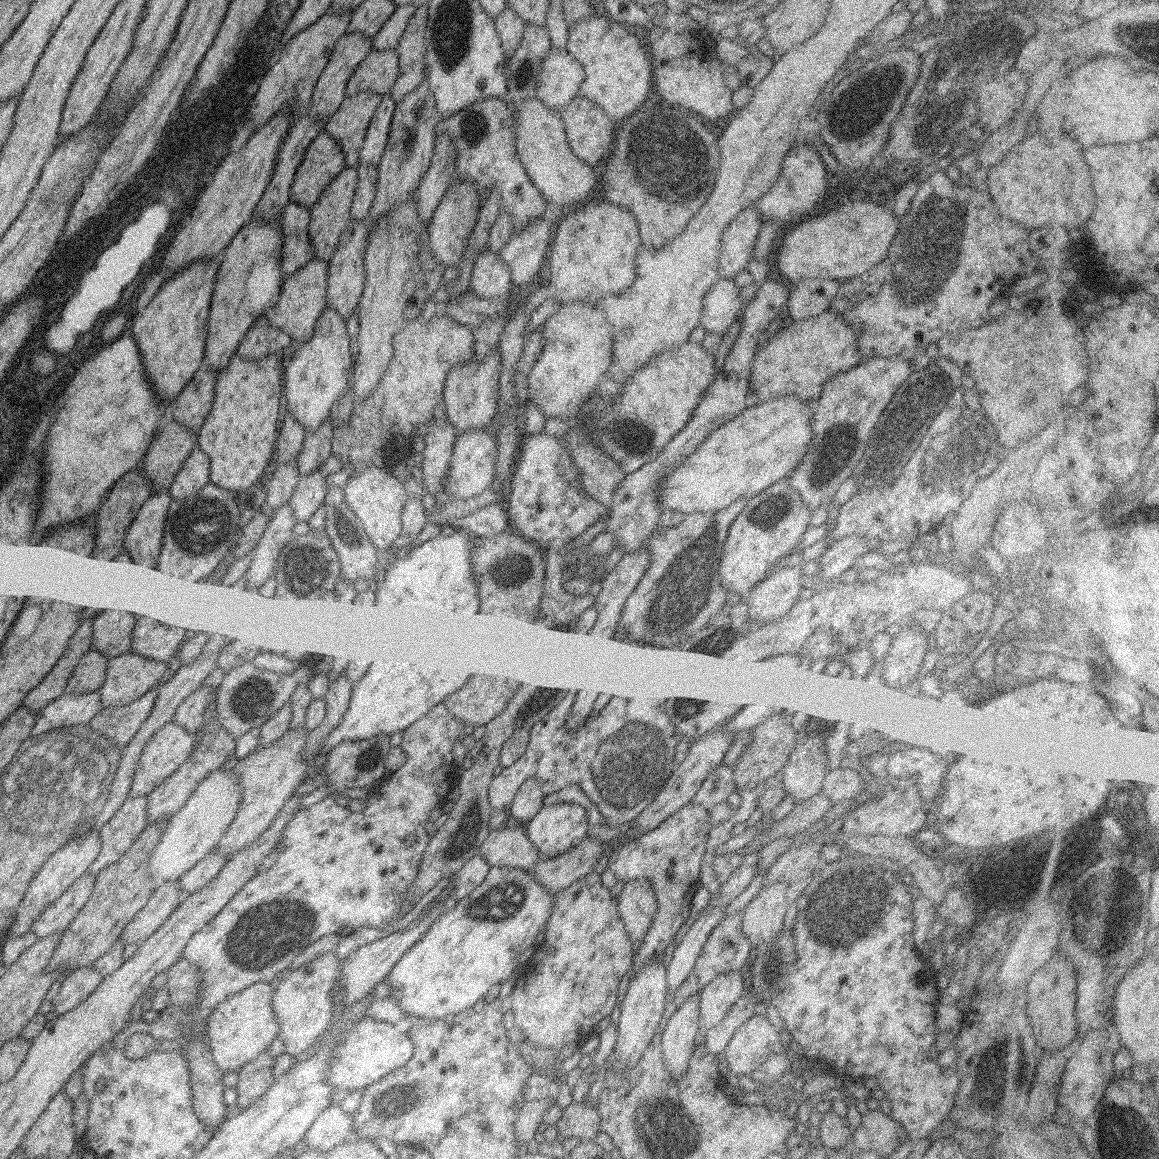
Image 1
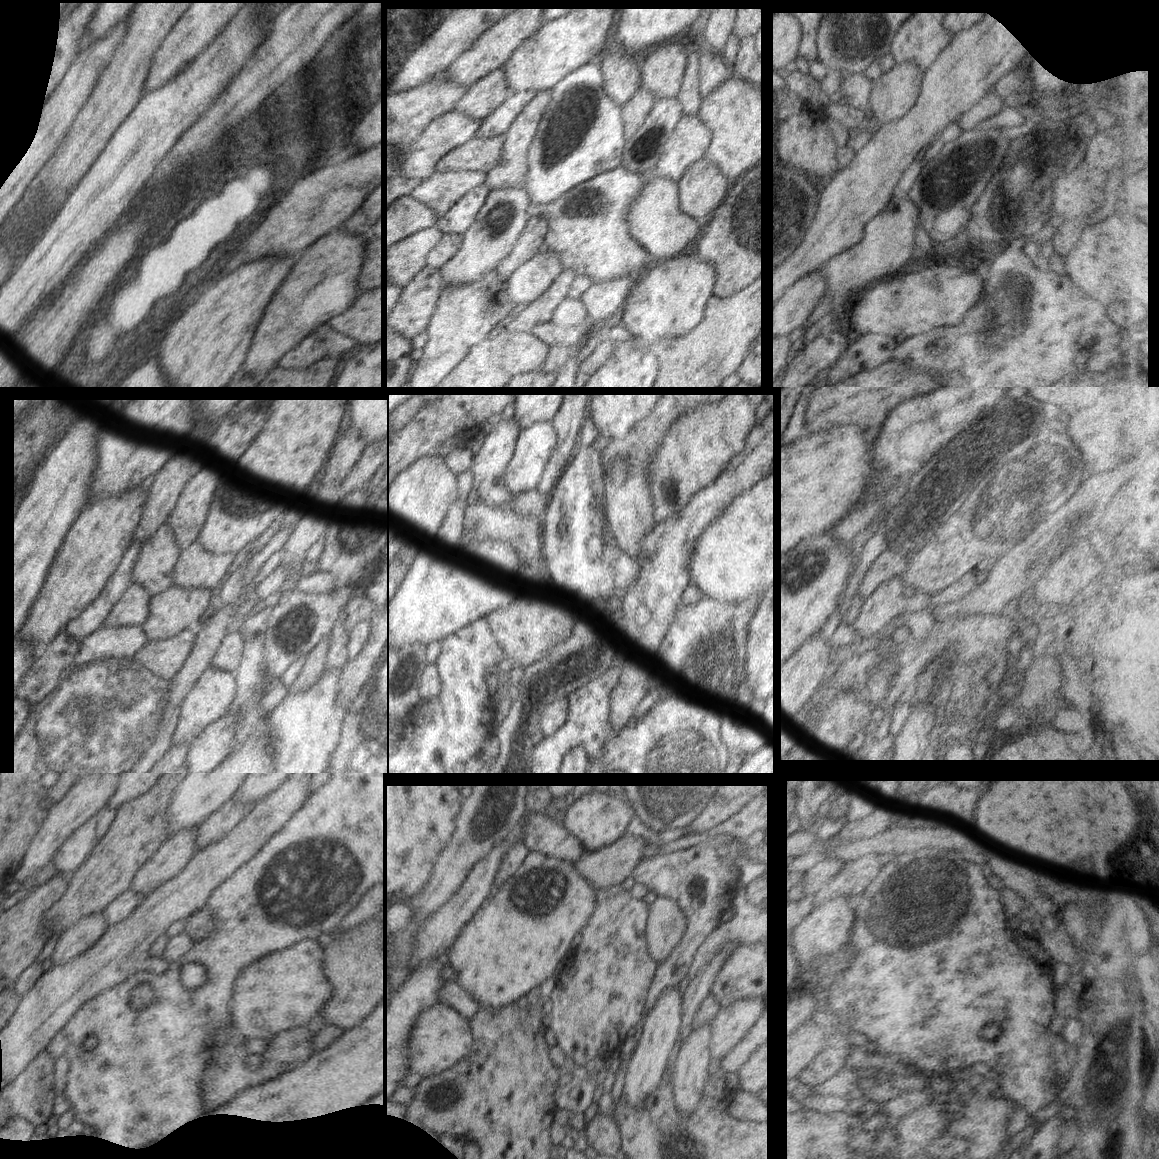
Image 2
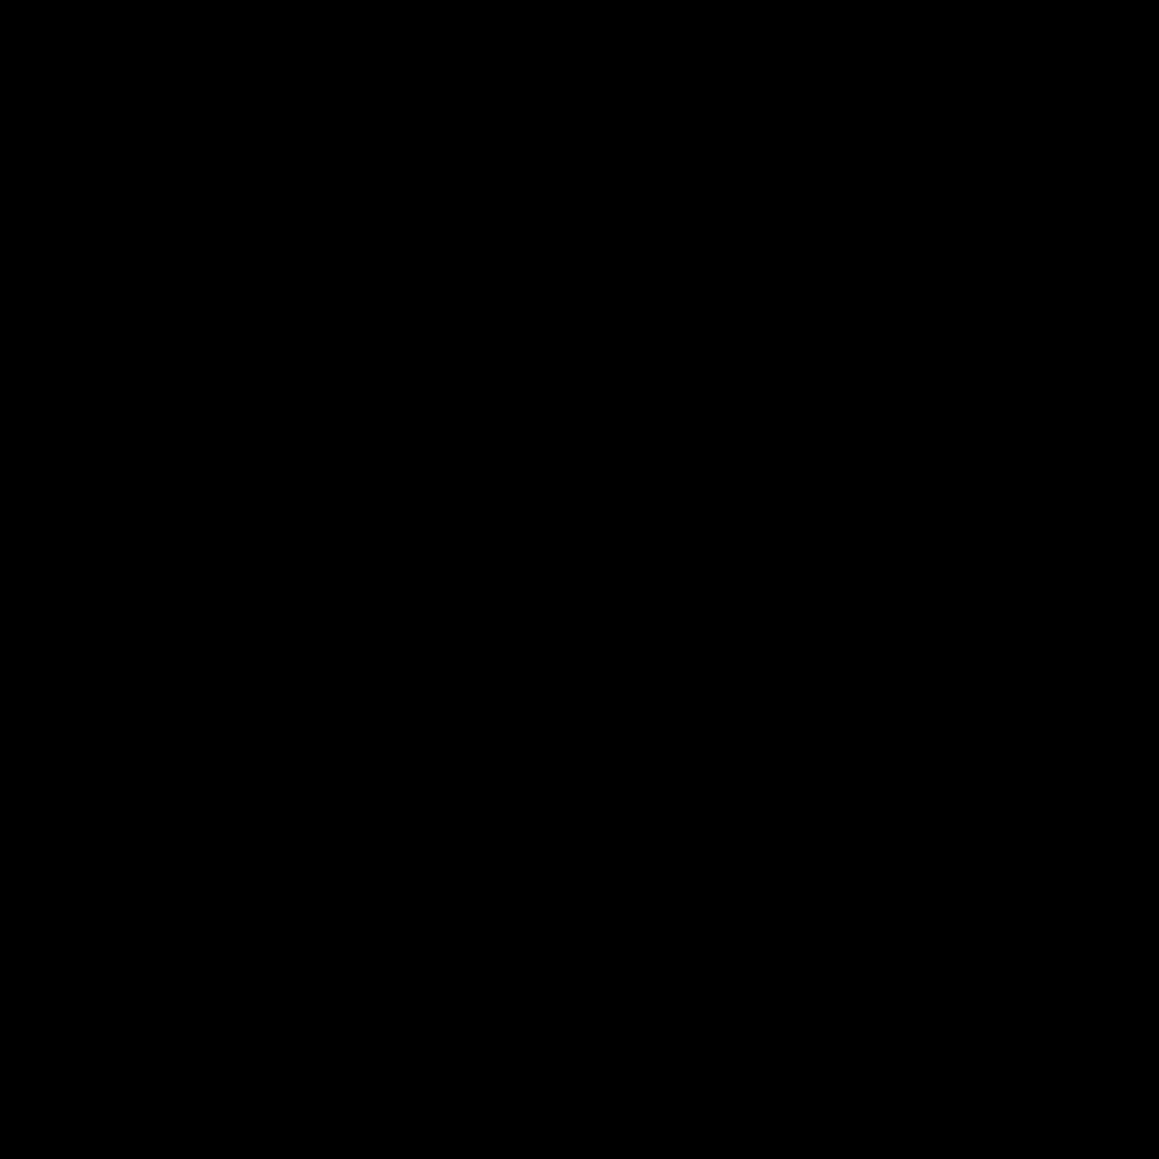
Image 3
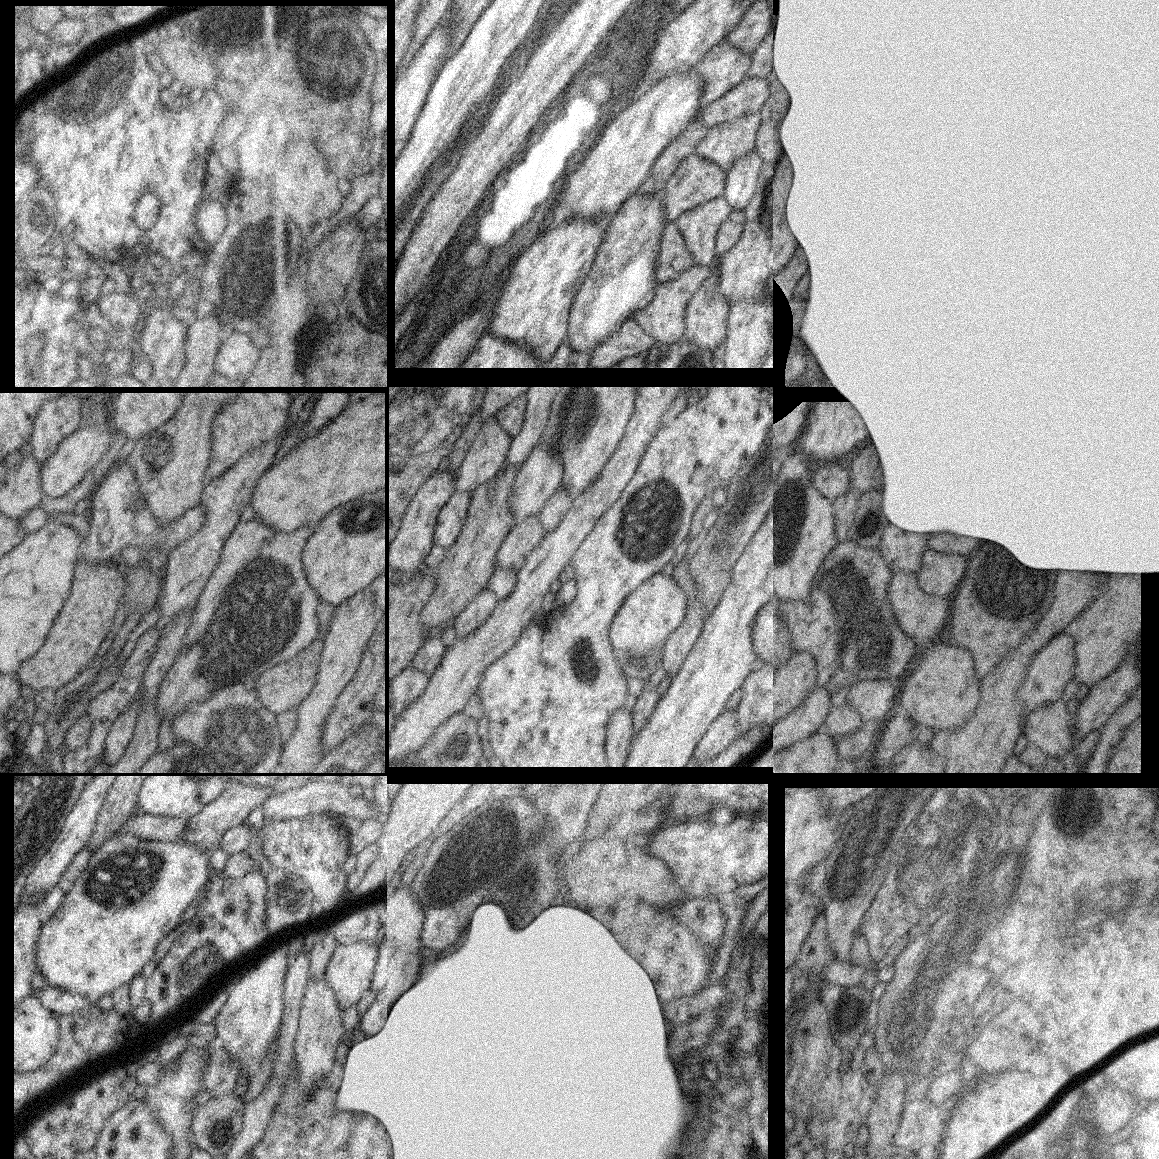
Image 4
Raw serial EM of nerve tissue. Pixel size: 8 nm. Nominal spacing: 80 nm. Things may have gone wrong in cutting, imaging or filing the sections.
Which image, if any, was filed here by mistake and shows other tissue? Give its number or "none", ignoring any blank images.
none

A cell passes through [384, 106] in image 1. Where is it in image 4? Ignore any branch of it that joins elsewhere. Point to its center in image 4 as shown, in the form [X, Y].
[742, 180]

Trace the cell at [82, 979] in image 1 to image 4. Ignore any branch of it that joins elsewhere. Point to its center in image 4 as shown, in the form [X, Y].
[470, 619]

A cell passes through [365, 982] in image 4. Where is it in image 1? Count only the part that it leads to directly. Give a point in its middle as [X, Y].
[716, 1000]

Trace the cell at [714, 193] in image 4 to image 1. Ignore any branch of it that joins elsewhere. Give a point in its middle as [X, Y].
[324, 162]

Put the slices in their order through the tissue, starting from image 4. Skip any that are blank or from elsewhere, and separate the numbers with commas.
4, 2, 1

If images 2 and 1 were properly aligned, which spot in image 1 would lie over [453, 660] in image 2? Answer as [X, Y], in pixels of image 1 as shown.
[419, 737]

